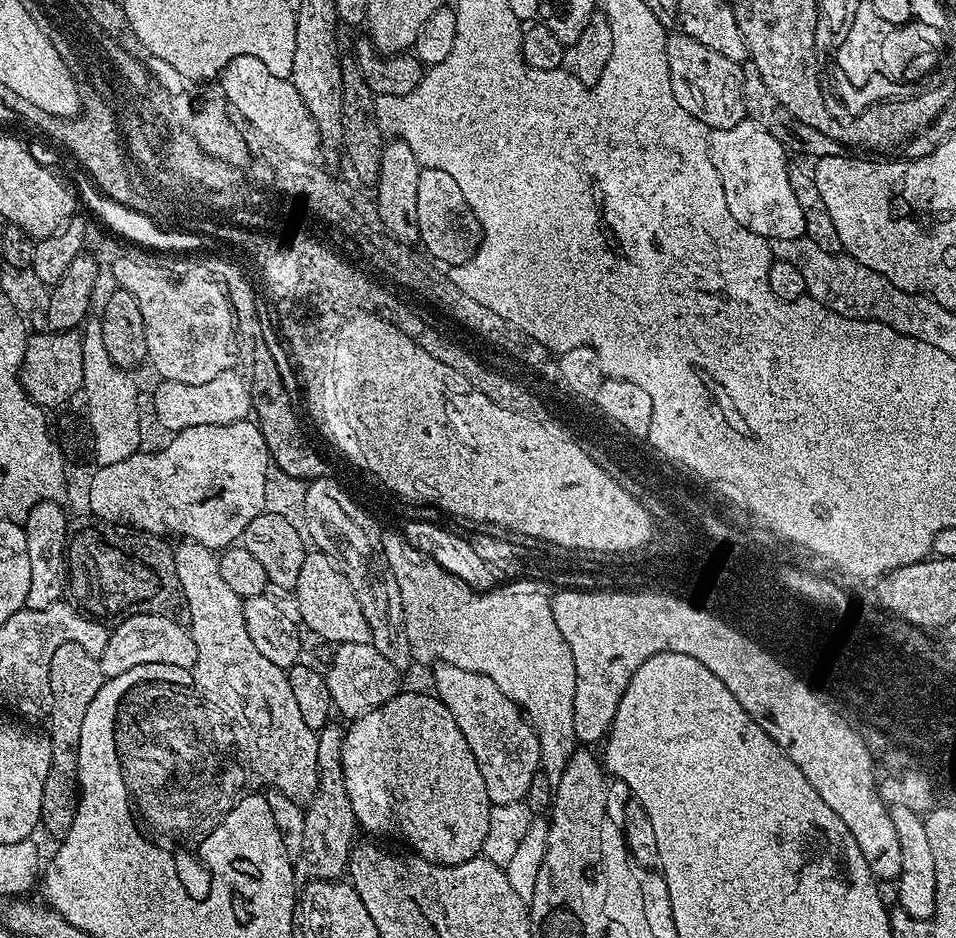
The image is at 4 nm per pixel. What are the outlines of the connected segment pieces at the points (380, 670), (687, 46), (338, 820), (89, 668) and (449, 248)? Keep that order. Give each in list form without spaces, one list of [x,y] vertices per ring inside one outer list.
[[[354,638],[345,644],[335,645],[332,661],[326,667],[326,679],[333,709],[340,712],[348,719],[348,722],[361,720],[366,714],[378,710],[390,698],[397,696],[402,690],[400,684],[401,669],[390,666],[382,654],[371,642],[360,641]]]
[[[677,34],[665,39],[664,62],[670,74],[670,90],[672,96],[678,98],[678,106],[682,106],[686,114],[698,118],[705,128],[726,130],[746,119],[742,98],[744,73],[737,61],[722,58],[718,50],[710,50],[694,38]]]
[[[330,722],[318,733],[318,782],[304,808],[304,849],[298,854],[294,871],[301,881],[339,880],[347,873],[348,856],[357,839],[356,815],[346,794],[346,778],[342,766],[345,729]]]
[[[66,642],[54,650],[48,667],[48,695],[50,711],[46,735],[52,741],[52,765],[46,774],[46,786],[42,786],[42,810],[40,824],[50,835],[62,838],[74,822],[78,803],[76,778],[76,751],[82,734],[82,718],[86,718],[86,706],[98,694],[106,677],[102,674],[99,659],[83,643]]]
[[[421,168],[414,201],[414,228],[420,231],[421,246],[444,266],[464,264],[480,244],[476,218],[462,198],[462,190],[458,190],[458,182],[446,170]]]

